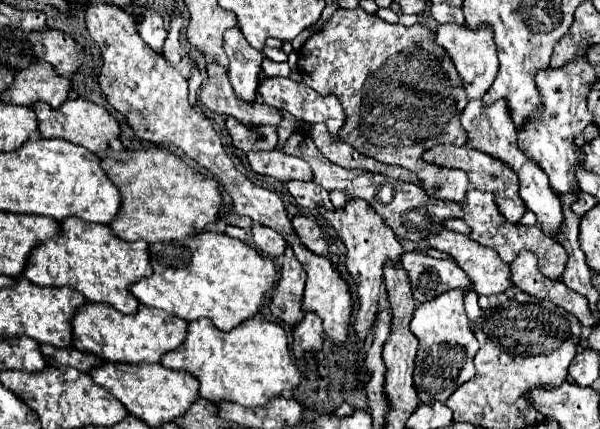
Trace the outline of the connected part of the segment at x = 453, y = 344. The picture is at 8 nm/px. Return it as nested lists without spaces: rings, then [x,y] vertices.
[[[465,290],[443,292],[435,300],[419,304],[413,312],[409,328],[419,340],[413,384],[423,404],[431,400],[445,402],[455,392],[457,386],[475,376],[473,358],[479,350],[479,342],[475,340],[473,330],[469,326],[469,318],[463,310],[463,296]]]

